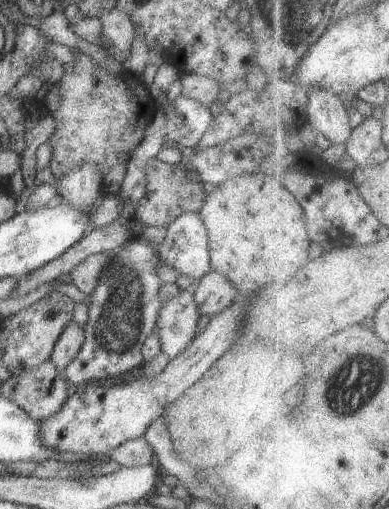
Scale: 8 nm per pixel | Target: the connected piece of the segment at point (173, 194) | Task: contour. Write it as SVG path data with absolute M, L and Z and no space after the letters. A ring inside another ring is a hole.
M149 158L146 164L146 195L141 202L135 207L133 217L146 226L169 226L176 218L183 213L199 213L203 206L203 186L201 184L193 184L193 180L189 177L190 167L169 164L160 161L157 158Z

